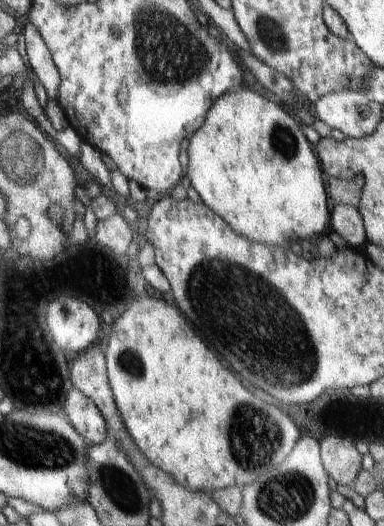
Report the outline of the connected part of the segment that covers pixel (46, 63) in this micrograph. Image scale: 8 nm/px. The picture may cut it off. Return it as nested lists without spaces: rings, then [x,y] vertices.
[[[30,23],[26,25],[23,34],[26,40],[26,58],[30,62],[33,73],[47,92],[47,99],[57,100],[61,82],[42,37]]]

